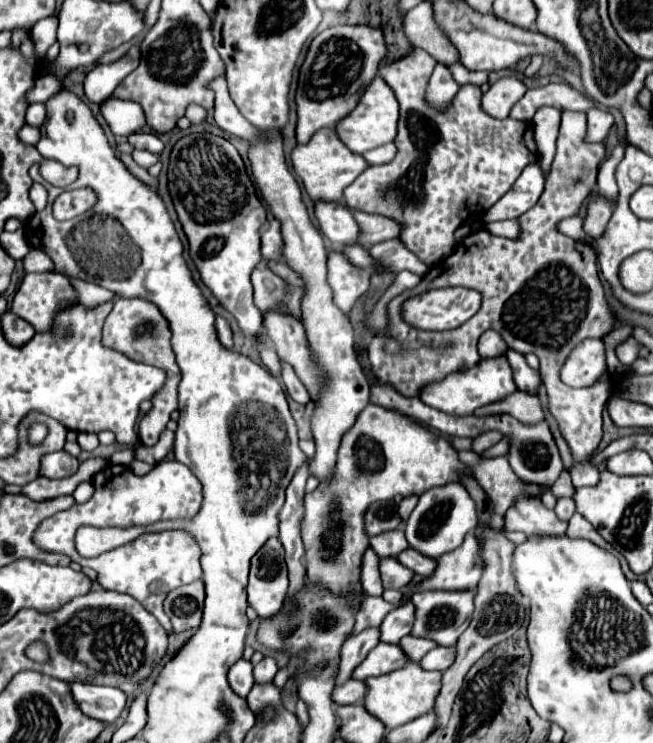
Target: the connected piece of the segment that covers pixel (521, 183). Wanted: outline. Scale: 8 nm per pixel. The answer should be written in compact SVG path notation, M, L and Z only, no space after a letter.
M537 161L529 163L529 167L525 167L525 171L519 175L513 187L501 197L501 201L497 201L489 211L485 211L483 215L485 223L517 219L519 215L523 215L539 201L543 193L543 183L545 183L545 173L541 171L541 165Z

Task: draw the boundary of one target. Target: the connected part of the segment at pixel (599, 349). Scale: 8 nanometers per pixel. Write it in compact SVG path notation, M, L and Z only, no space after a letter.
M585 339L569 355L561 369L561 379L569 387L591 387L603 375L611 375L601 339Z

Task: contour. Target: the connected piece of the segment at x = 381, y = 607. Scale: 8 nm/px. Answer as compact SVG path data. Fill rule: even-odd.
M365 597L363 609L359 611L359 615L355 615L355 629L353 629L353 635L361 633L363 629L369 629L369 627L379 627L383 615L389 613L393 607L397 607L397 605L385 603L383 597Z

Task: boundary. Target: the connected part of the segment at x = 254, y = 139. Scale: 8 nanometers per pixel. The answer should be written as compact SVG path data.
M217 77L211 83L211 89L215 91L215 123L227 131L229 135L241 137L241 139L249 139L249 143L259 143L263 141L263 135L259 129L255 129L247 119L241 117L241 113L237 111L237 105L233 103L233 99L229 97L227 91L227 83L225 77Z

